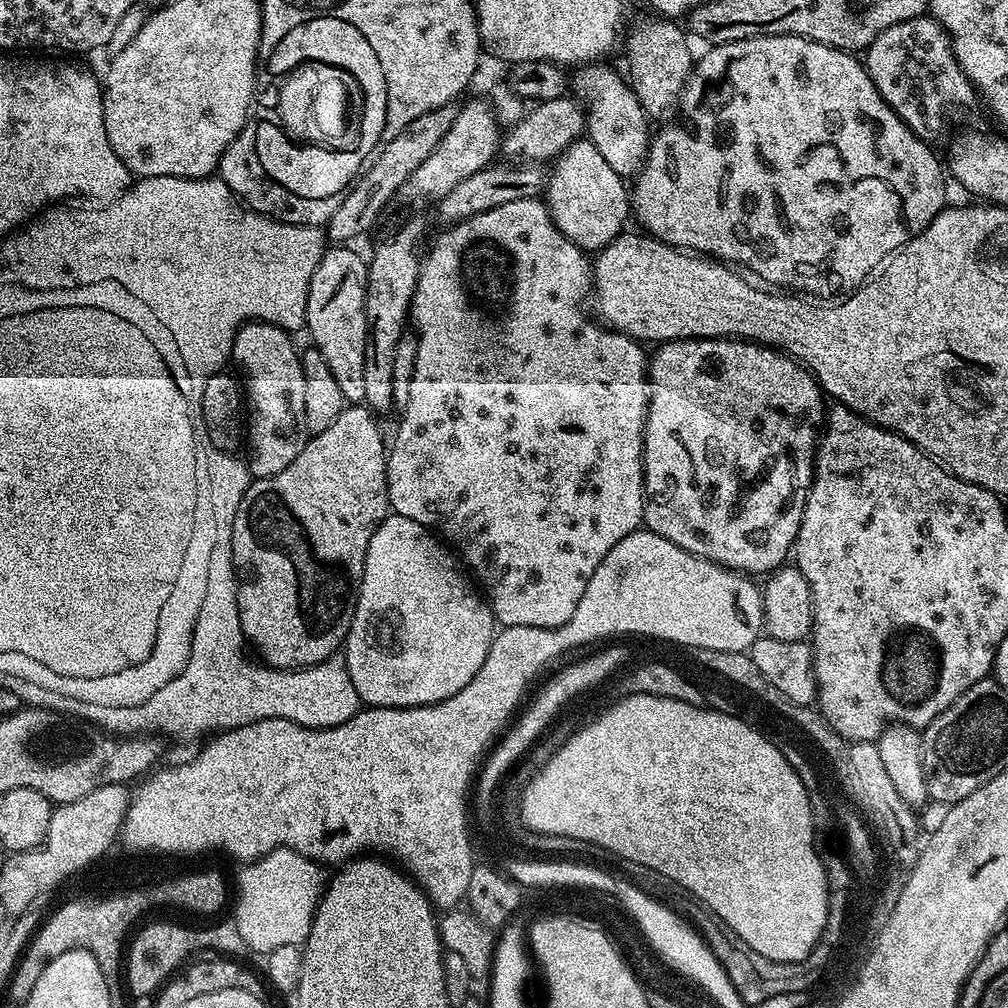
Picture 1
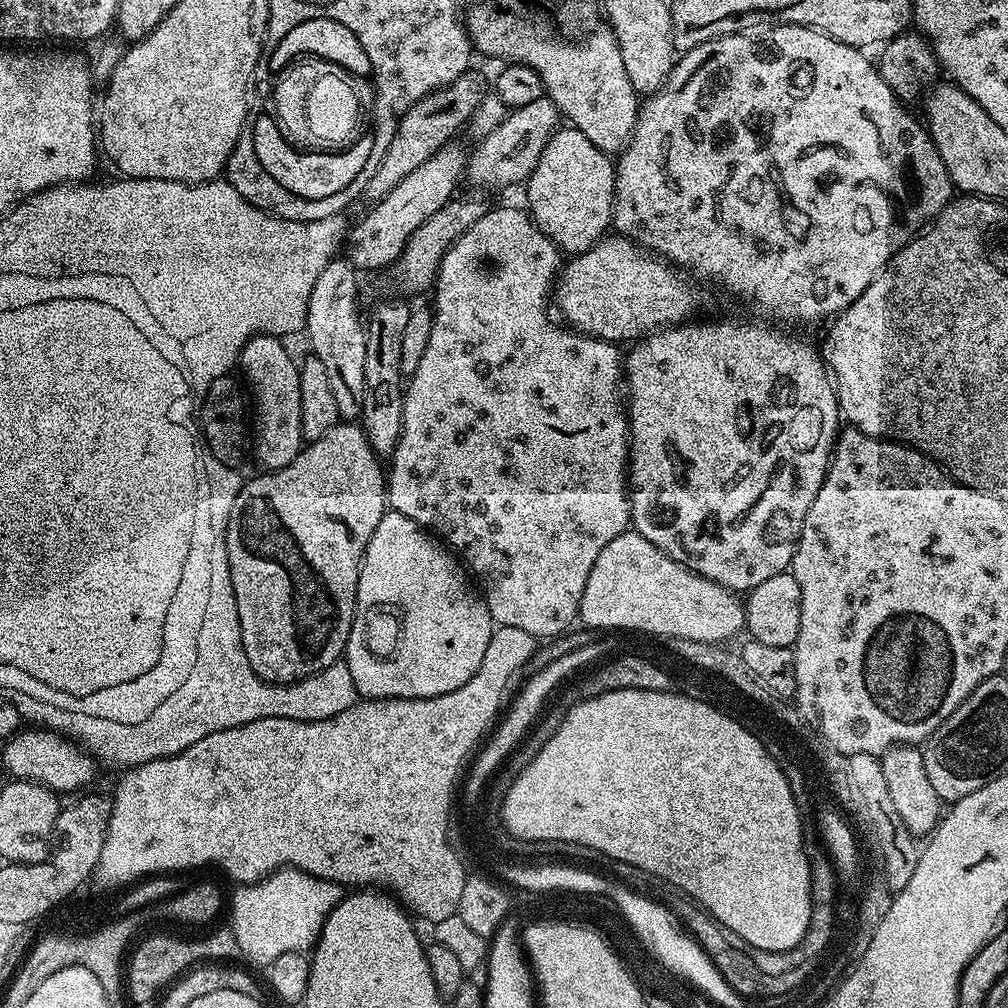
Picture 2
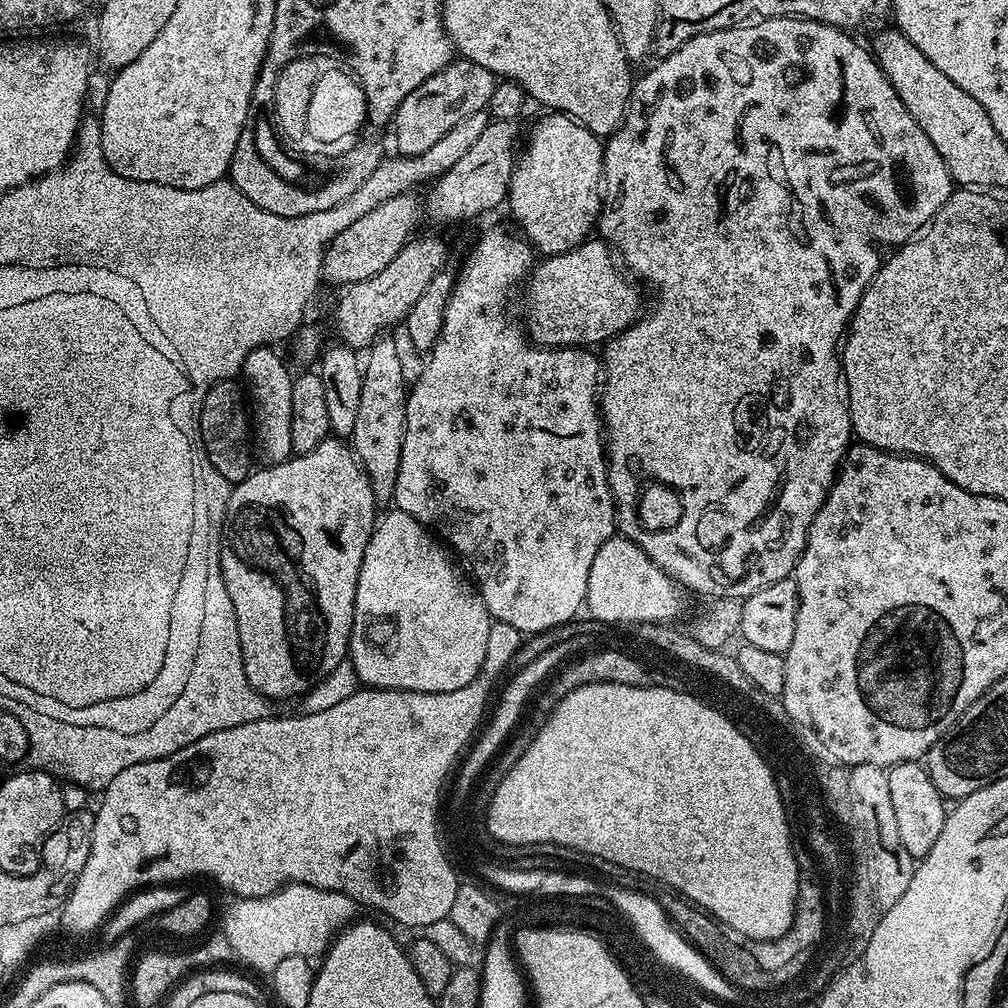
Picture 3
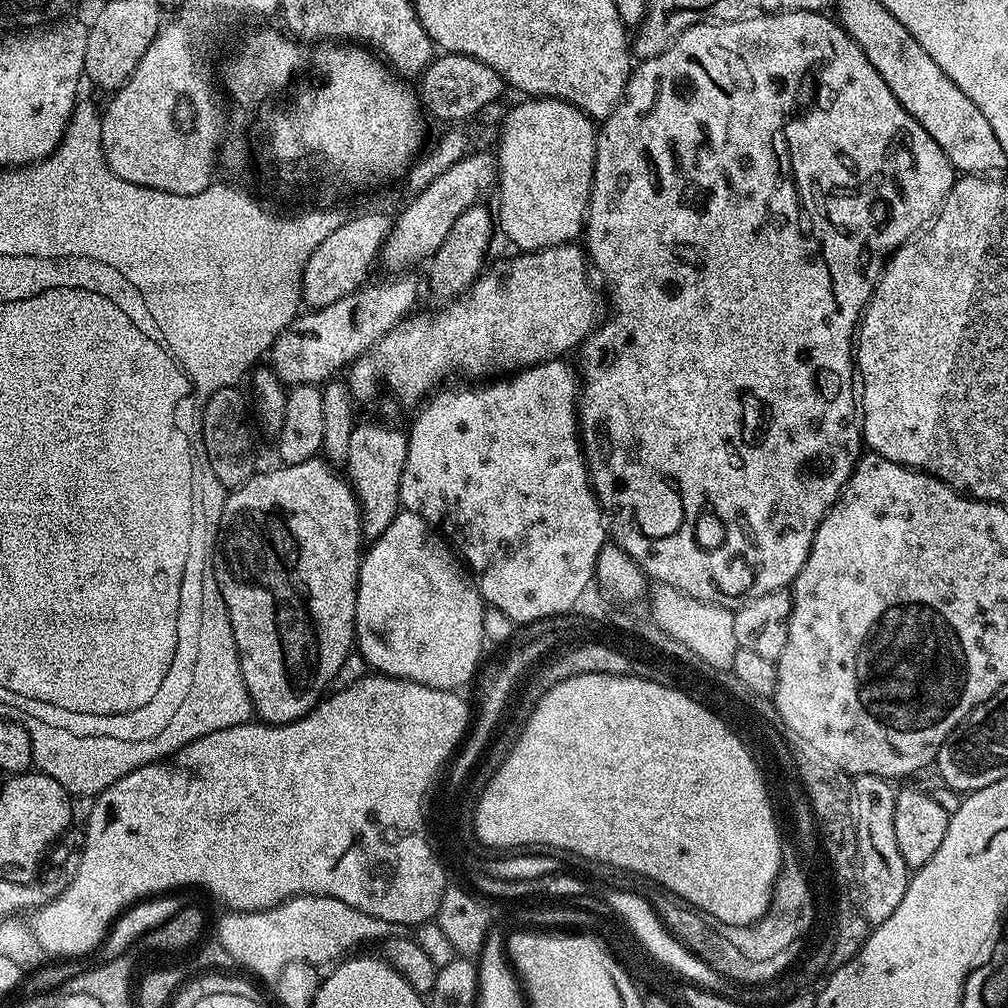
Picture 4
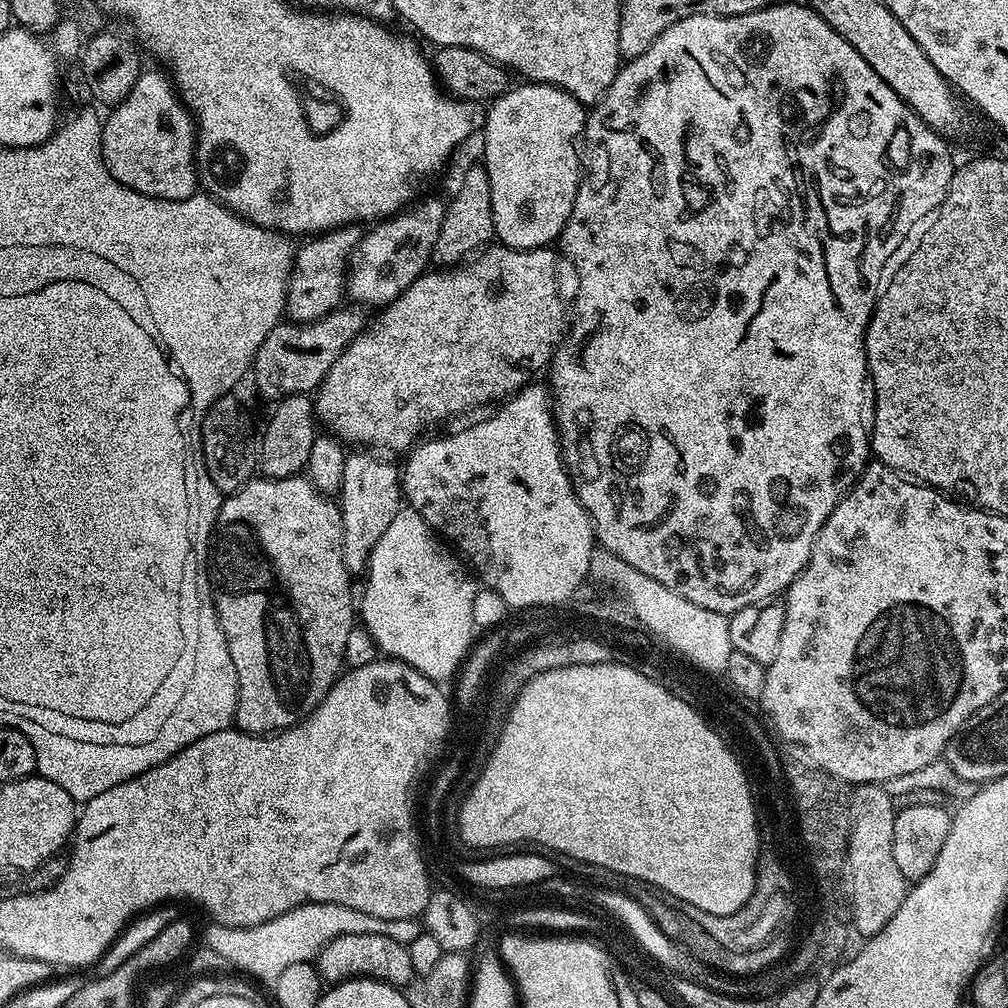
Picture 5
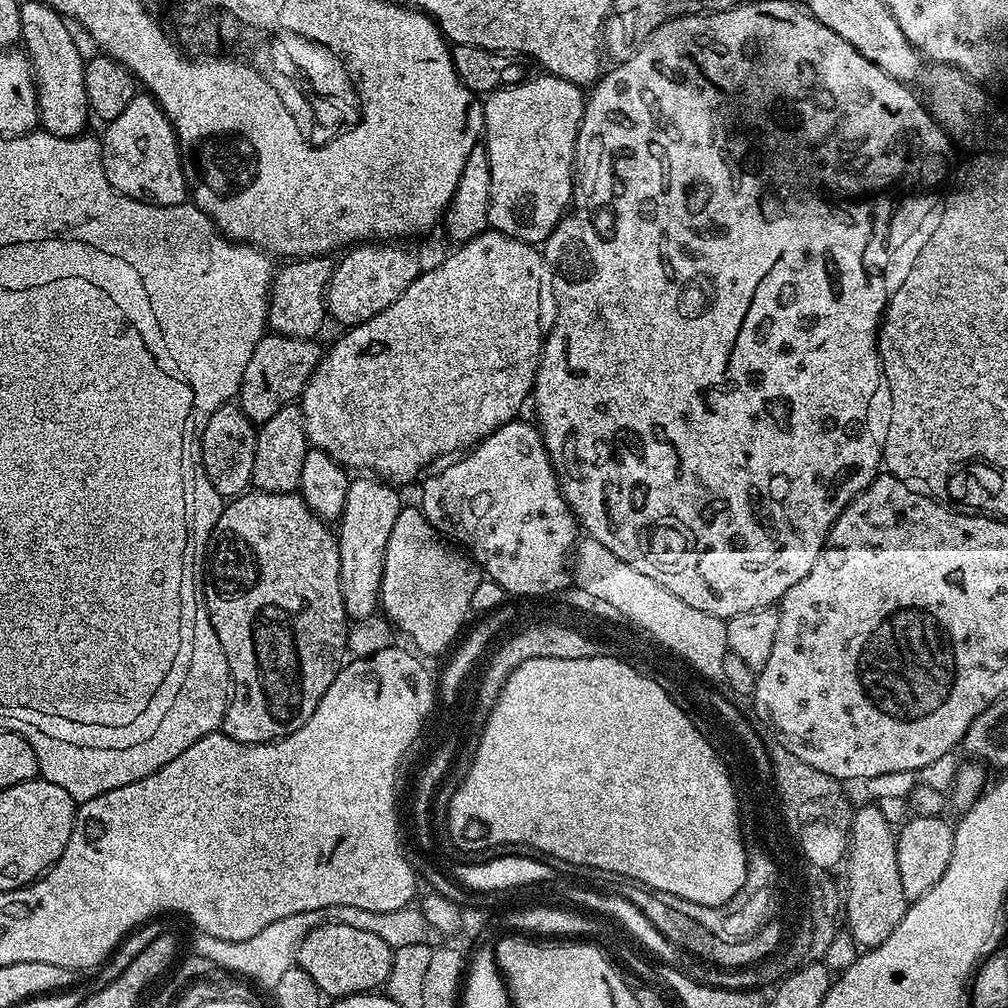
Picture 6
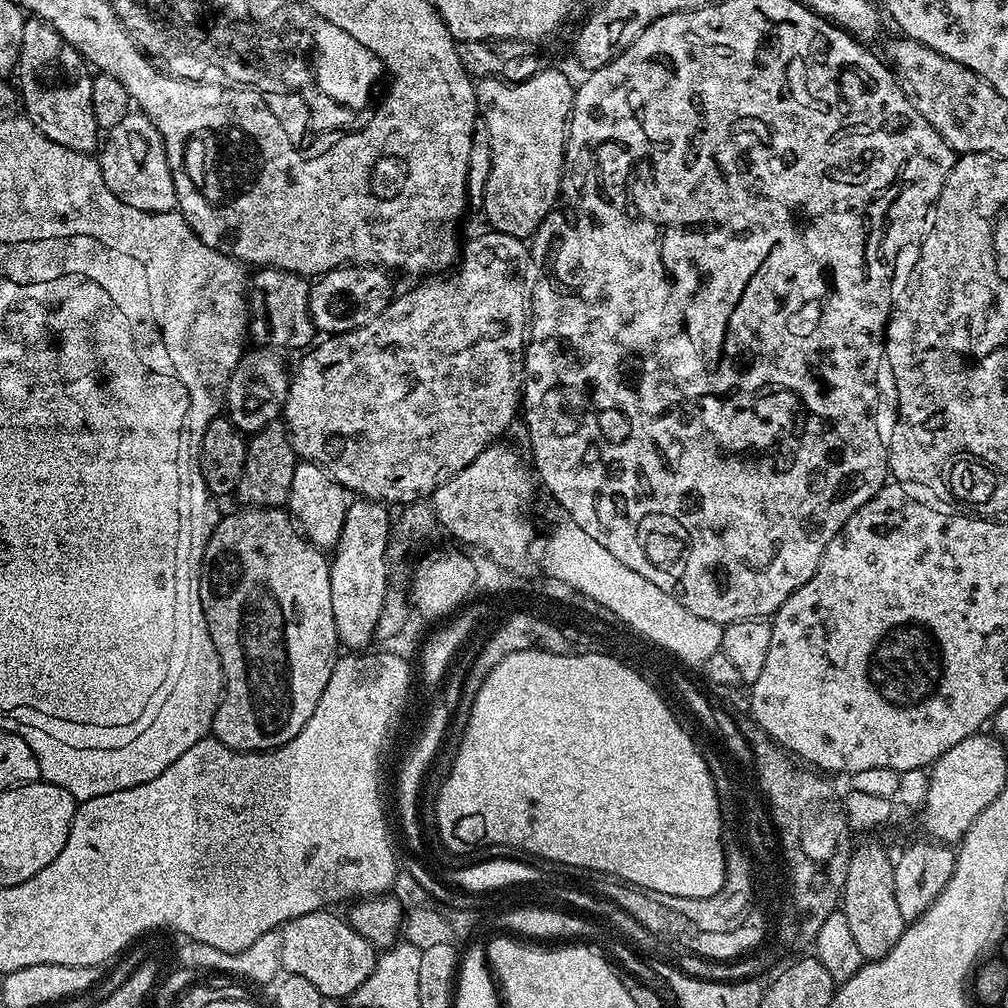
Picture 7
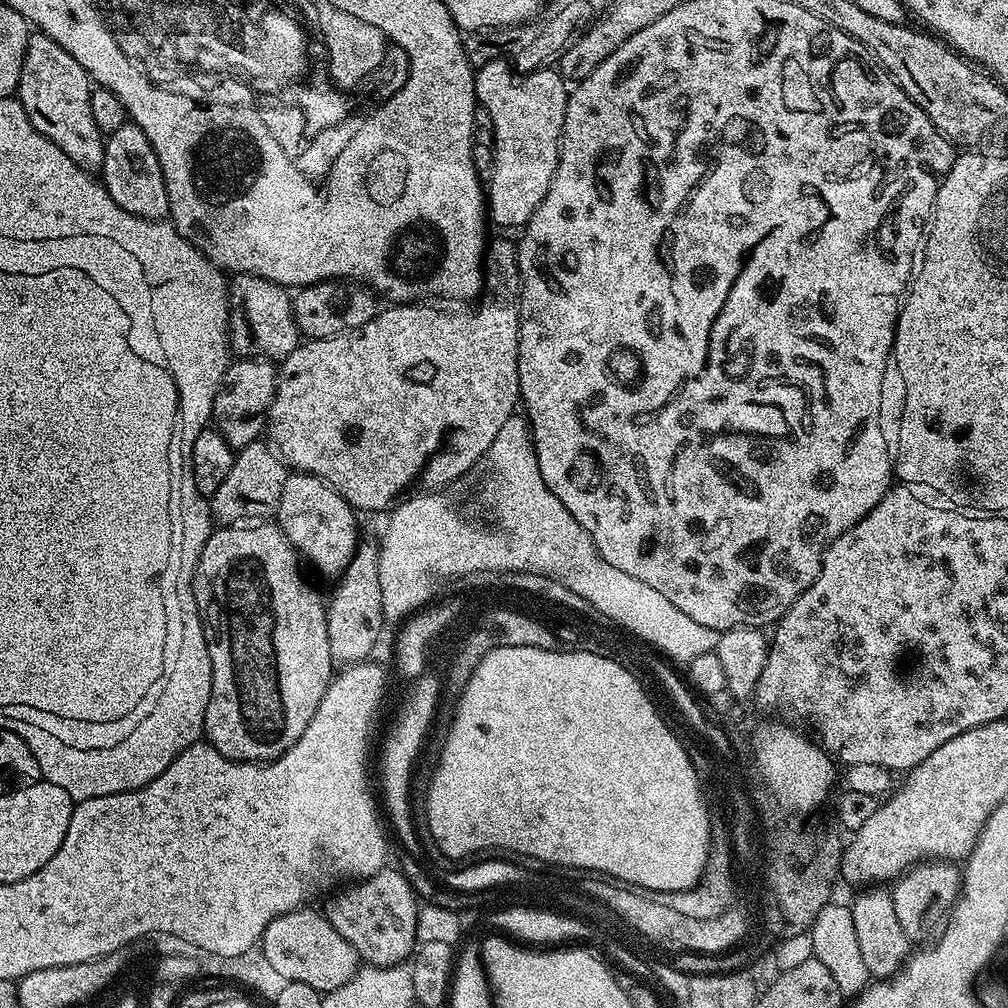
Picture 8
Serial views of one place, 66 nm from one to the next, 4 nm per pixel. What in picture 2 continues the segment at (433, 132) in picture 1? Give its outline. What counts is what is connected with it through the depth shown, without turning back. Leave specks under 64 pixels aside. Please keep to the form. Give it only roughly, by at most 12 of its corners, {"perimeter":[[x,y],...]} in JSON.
{"perimeter":[[475,70],[414,102],[363,199],[381,200],[471,121]]}

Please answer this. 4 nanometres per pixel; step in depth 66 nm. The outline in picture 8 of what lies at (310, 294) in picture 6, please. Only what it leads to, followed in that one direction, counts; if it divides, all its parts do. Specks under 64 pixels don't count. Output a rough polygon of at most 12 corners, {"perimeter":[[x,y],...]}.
{"perimeter":[[228,280],[228,347],[279,362],[301,340],[289,289]]}

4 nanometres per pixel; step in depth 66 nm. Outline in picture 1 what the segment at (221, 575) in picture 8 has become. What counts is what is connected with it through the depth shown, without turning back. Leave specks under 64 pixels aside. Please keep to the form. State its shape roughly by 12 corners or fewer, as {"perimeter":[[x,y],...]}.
{"perimeter":[[363,403],[253,479],[232,523],[245,641],[337,655],[388,453]]}

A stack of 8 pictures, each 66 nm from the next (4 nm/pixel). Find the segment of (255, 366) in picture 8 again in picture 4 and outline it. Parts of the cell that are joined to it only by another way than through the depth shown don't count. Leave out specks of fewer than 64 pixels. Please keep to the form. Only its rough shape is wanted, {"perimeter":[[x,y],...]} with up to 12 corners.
{"perimeter":[[412,274],[305,311],[278,334],[281,384],[323,385],[417,307]]}

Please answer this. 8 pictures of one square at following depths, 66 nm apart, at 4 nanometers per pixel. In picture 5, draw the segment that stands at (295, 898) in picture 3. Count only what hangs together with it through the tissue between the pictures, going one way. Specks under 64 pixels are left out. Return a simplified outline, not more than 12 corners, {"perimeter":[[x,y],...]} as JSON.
{"perimeter":[[303,904],[249,928],[209,925],[203,943],[253,981],[315,961],[342,934],[404,945],[419,919]]}

